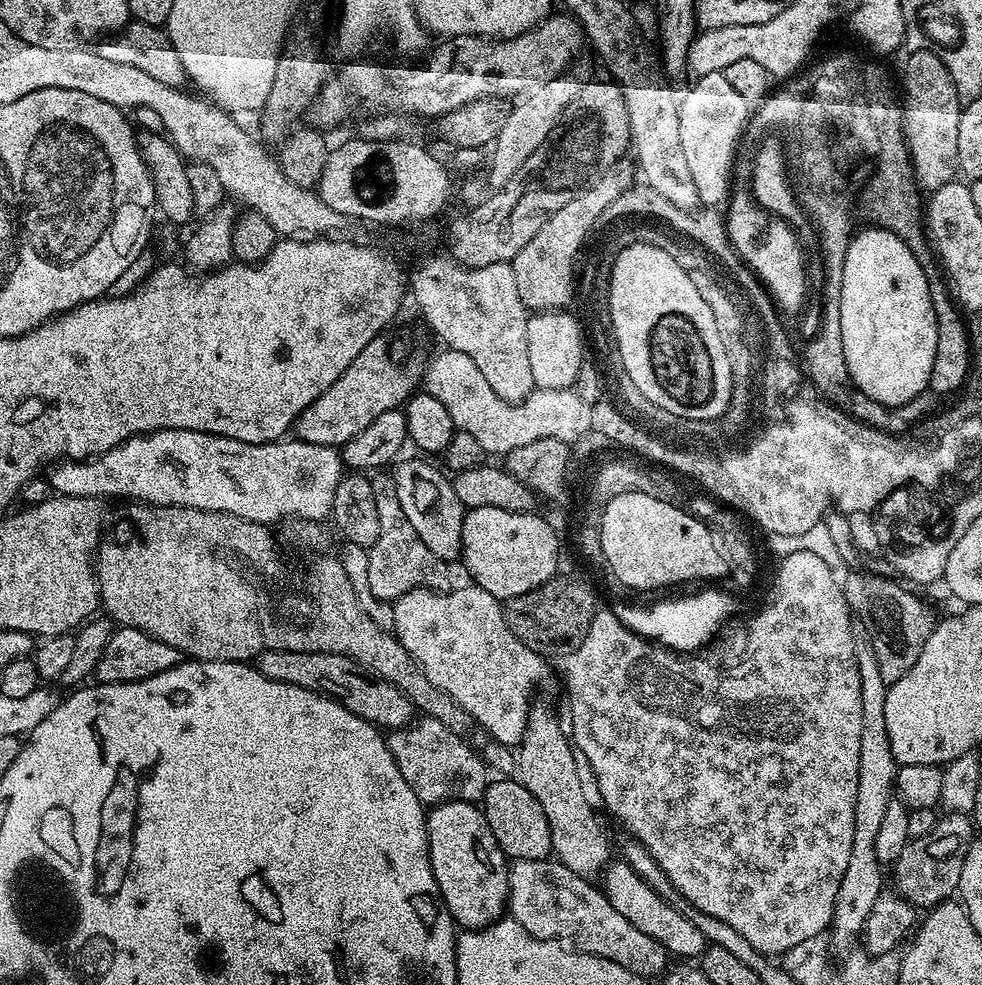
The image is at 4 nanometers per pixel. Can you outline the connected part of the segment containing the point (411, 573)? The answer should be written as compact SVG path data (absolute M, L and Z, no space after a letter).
M380 470L371 477L371 481L374 486L374 499L378 505L379 523L378 542L374 542L374 546L366 552L368 588L372 591L373 598L395 602L400 596L414 591L415 588L447 589L449 565L445 561L434 558L426 542L418 538L418 530L410 526L402 510L402 502L398 502L395 475Z

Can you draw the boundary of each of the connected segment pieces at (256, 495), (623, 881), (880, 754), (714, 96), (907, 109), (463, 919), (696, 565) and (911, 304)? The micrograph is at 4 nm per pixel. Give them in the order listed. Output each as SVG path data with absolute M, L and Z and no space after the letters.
M167 428L161 432L150 432L146 436L135 436L119 444L116 448L111 448L109 452L104 452L100 456L93 456L89 460L74 461L64 459L53 465L49 471L52 490L57 495L68 497L94 497L96 499L104 496L129 496L132 502L143 502L148 506L157 508L197 508L198 510L210 510L211 512L228 512L232 516L237 516L243 520L249 520L255 524L272 526L279 516L297 516L300 522L324 522L331 517L334 506L334 492L338 490L340 480L346 475L346 465L341 453L335 447L327 448L321 444L305 444L303 440L295 438L285 438L278 440L274 444L247 444L238 442L234 438L225 436L215 436L205 432L195 432L194 430L182 430L181 428Z
M623 862L609 863L602 873L603 880L602 891L610 906L614 906L614 910L618 910L618 914L622 914L626 922L638 926L642 934L650 934L650 938L657 940L673 957L696 958L703 953L706 941L701 931L694 926L694 922L690 922L685 914L676 910L670 901L664 900L663 896L639 877L631 866Z
M862 632L857 633L855 638L855 656L858 658L859 681L862 687L862 735L861 749L859 750L858 791L854 806L854 843L850 846L850 862L846 866L846 874L842 874L842 886L838 886L838 898L834 902L834 914L830 925L830 933L832 932L830 940L833 945L848 944L855 936L857 939L863 933L867 915L870 914L874 902L885 887L885 869L881 865L878 854L874 851L874 841L882 818L884 818L886 806L891 802L896 772L899 768L896 759L893 757L893 751L890 750L889 735L885 726L885 704L888 686L882 681L882 674L879 673L878 662L874 656L872 644Z
M723 72L699 77L696 86L679 101L682 150L690 165L690 178L698 190L700 204L720 206L729 198L732 187L732 165L738 157L736 147L742 144L740 135L748 124L750 105L726 82Z
M939 51L916 52L905 62L902 107L904 138L912 156L913 174L920 188L931 194L957 179L960 166L958 118L962 101Z
M451 800L437 804L427 813L428 857L438 890L461 929L485 928L501 919L508 906L510 861L494 838L476 804Z
M640 492L618 494L605 505L600 524L600 541L606 568L616 575L618 583L625 584L628 588L664 588L668 580L672 584L680 584L683 580L716 580L719 576L729 575L728 562L714 547L705 521L680 508L682 507L675 503L660 501L657 495Z
M875 226L866 228L868 229L865 232L857 231L853 235L846 254L841 296L842 350L845 351L846 366L852 383L870 398L874 398L874 402L893 408L910 402L915 396L925 395L930 378L930 366L934 366L934 350L938 350L938 326L934 318L934 307L930 302L930 286L927 284L927 276L922 272L922 267L919 266L917 258L911 253L906 242L900 241L892 232L887 232L884 228Z

